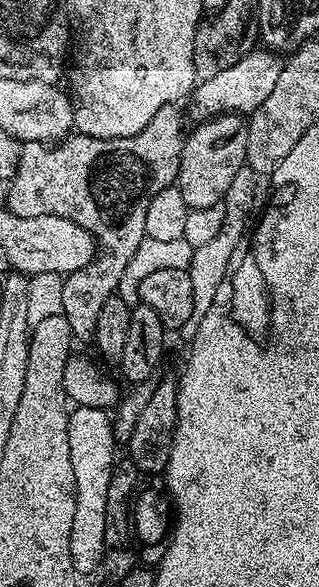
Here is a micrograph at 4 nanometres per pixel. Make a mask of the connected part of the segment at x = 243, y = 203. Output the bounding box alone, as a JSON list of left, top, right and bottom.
[182,165,256,337]

